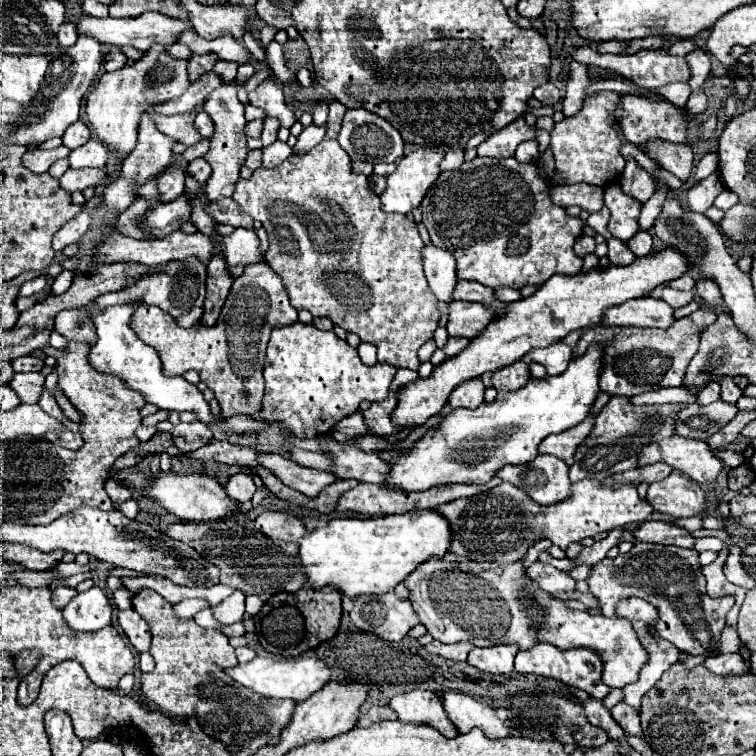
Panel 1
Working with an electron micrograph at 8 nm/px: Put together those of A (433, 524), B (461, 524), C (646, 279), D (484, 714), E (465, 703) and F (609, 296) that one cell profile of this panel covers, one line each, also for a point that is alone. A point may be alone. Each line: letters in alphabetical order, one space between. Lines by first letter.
A
B
C F
D E

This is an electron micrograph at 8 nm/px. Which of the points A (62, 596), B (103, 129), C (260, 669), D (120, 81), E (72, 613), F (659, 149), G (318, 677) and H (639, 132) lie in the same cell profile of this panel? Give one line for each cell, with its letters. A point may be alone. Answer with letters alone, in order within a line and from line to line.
A
B D
C G
E
F
H

